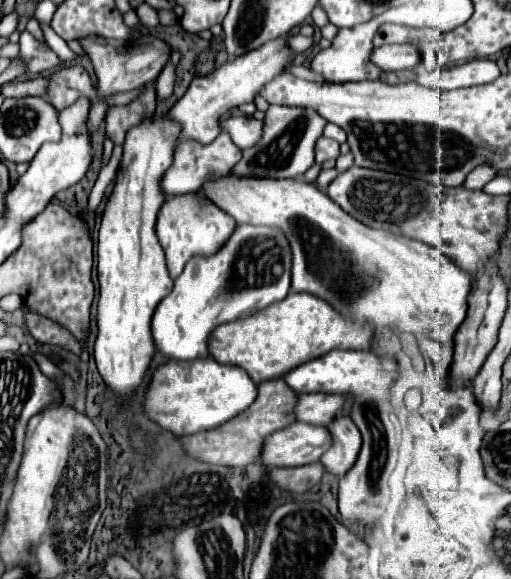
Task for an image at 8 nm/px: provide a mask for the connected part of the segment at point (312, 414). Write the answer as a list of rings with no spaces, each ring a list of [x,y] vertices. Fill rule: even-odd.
[[[297,394],[295,422],[327,426],[343,406],[345,398],[339,394]]]

